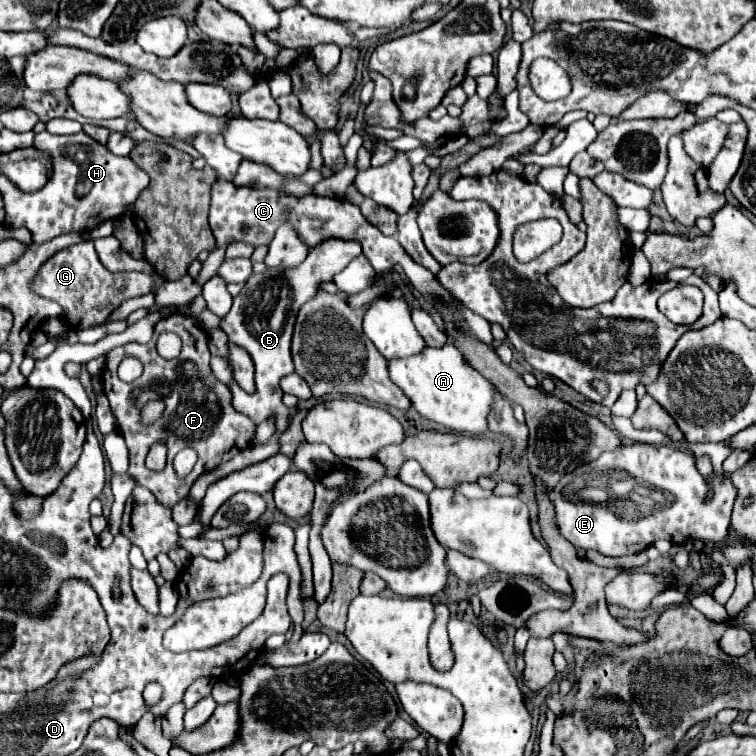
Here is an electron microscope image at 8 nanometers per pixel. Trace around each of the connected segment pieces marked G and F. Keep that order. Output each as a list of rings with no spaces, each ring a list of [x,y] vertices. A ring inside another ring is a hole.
[[[91,240],[79,242],[63,252],[57,252],[41,264],[39,274],[33,276],[31,290],[47,300],[55,300],[63,308],[63,318],[73,330],[83,330],[105,322],[113,310],[117,310],[125,300],[139,298],[151,292],[151,286],[157,282],[157,274],[143,272],[109,272],[97,258]]]
[[[175,312],[167,318],[163,318],[155,326],[155,334],[149,344],[125,344],[125,346],[113,348],[107,354],[107,366],[103,370],[103,386],[105,386],[103,390],[105,390],[105,396],[109,398],[113,414],[117,418],[117,430],[123,434],[127,448],[129,448],[129,460],[131,460],[129,470],[133,470],[137,484],[149,488],[157,496],[157,500],[165,506],[175,506],[181,498],[185,498],[189,494],[191,484],[203,472],[209,472],[209,470],[217,468],[221,462],[231,460],[237,452],[245,450],[251,444],[251,440],[255,438],[257,424],[249,416],[243,416],[241,412],[237,412],[233,408],[231,390],[223,382],[219,382],[211,372],[211,366],[209,366],[211,354],[209,354],[209,346],[207,346],[207,332],[205,332],[205,338],[203,338],[203,332],[205,332],[203,326],[197,324],[195,318]],[[161,332],[177,332],[177,336],[181,338],[183,348],[177,358],[165,360],[157,354],[155,342]],[[125,356],[135,356],[145,366],[143,376],[137,378],[133,384],[121,384],[121,380],[117,376],[117,366]],[[149,400],[165,400],[167,412],[153,426],[141,426],[139,410]],[[159,438],[167,440],[169,454],[167,454],[165,468],[161,472],[153,472],[143,462],[145,462],[149,446]],[[185,446],[193,446],[199,452],[199,460],[189,476],[179,478],[173,470],[173,456],[179,452],[179,448],[185,448]]]

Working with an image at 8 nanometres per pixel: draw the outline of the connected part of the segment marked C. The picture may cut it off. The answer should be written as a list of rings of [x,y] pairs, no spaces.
[[[215,180],[215,184],[211,186],[211,208],[209,208],[209,224],[211,224],[211,230],[217,238],[217,248],[209,254],[209,258],[203,262],[203,268],[199,272],[199,276],[195,278],[195,284],[203,286],[213,274],[217,274],[219,270],[219,264],[223,262],[223,254],[225,254],[225,248],[227,244],[235,242],[235,240],[243,240],[251,246],[269,246],[269,242],[273,240],[275,236],[275,230],[285,224],[285,222],[291,222],[293,230],[297,232],[297,238],[307,244],[307,246],[317,246],[319,242],[323,240],[329,240],[329,238],[341,238],[341,240],[359,240],[361,246],[363,246],[363,254],[367,256],[367,260],[371,262],[371,266],[375,268],[377,274],[393,268],[395,264],[401,264],[409,282],[423,294],[423,296],[429,296],[433,298],[435,302],[441,302],[441,304],[447,304],[451,308],[457,308],[461,310],[463,314],[463,320],[465,324],[471,328],[471,332],[485,344],[491,346],[493,342],[493,336],[491,336],[491,324],[487,320],[483,320],[483,316],[471,312],[469,308],[463,308],[447,290],[439,288],[439,282],[435,280],[435,276],[415,264],[407,252],[401,248],[401,244],[397,242],[395,236],[385,236],[381,234],[373,224],[369,224],[361,210],[351,204],[349,200],[343,200],[343,198],[325,198],[325,196],[303,196],[303,198],[295,198],[295,196],[287,196],[287,194],[281,194],[277,190],[271,190],[271,188],[251,188],[251,186],[237,186],[233,182],[225,182],[225,180]]]

